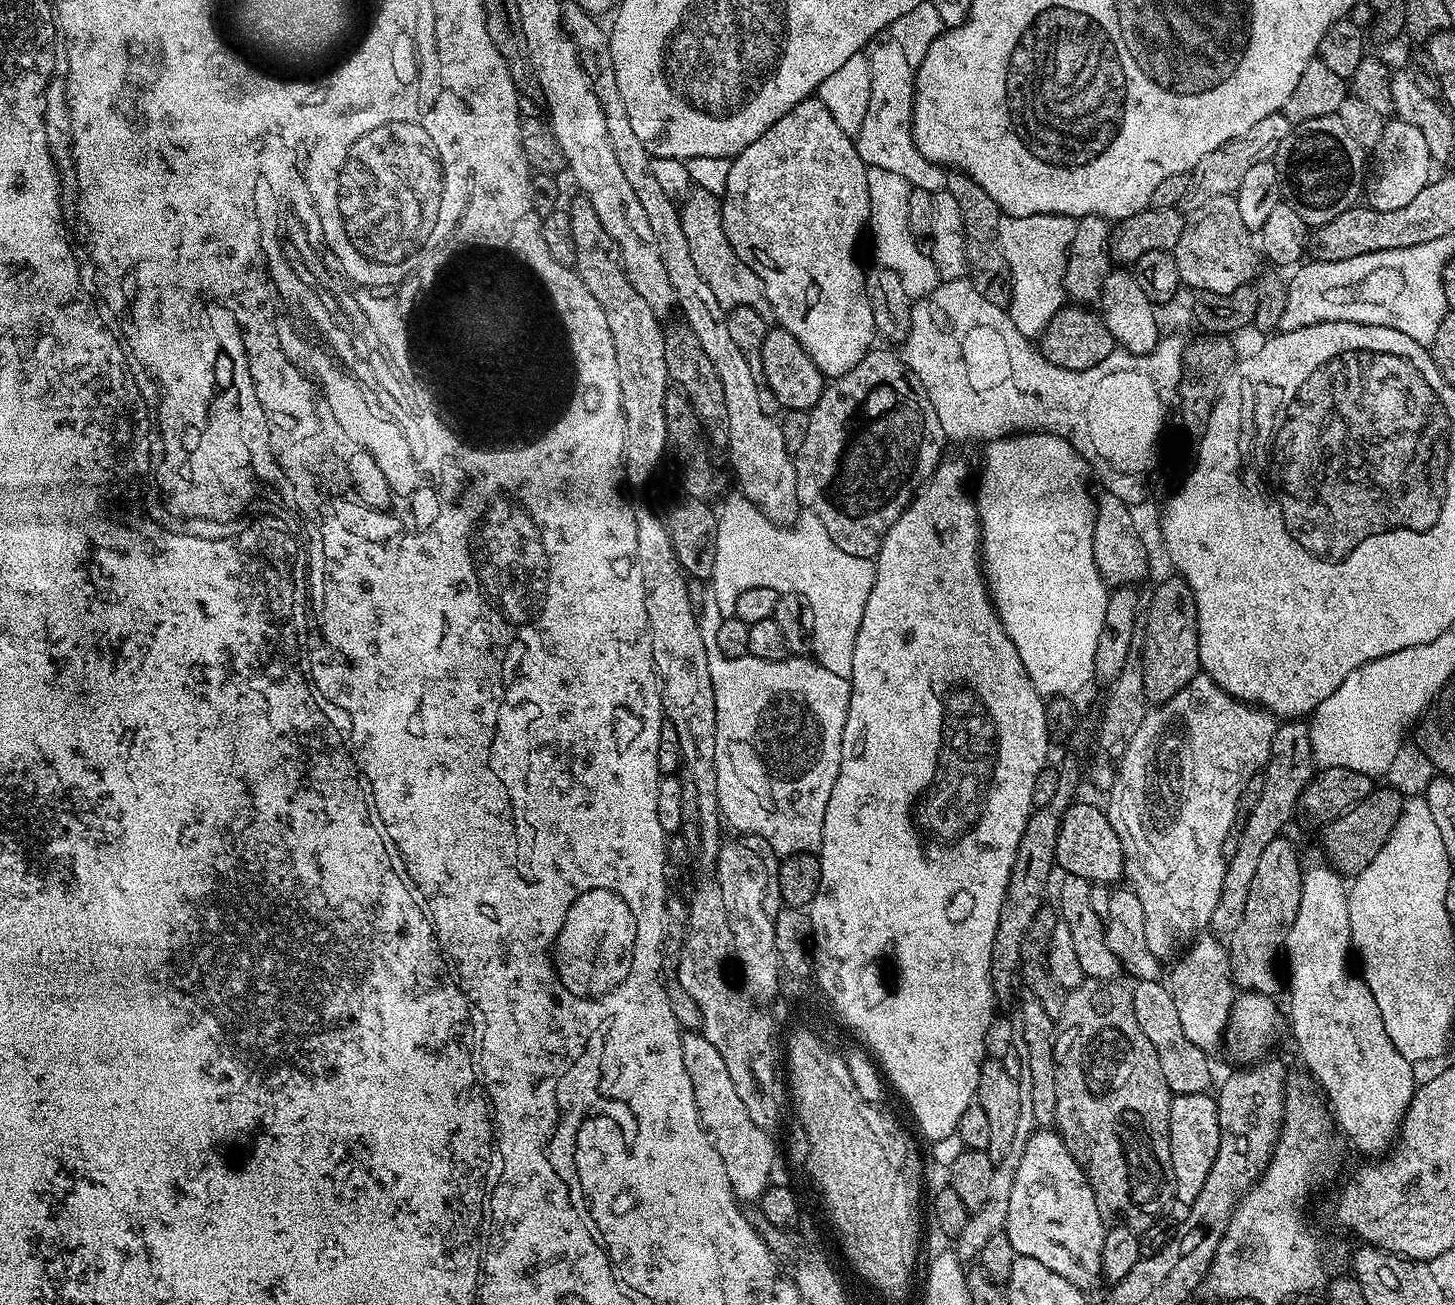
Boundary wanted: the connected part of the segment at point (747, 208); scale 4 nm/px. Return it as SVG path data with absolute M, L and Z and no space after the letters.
M809 98L798 102L794 106L794 110L782 114L782 118L778 118L778 122L774 122L774 126L770 126L770 130L766 130L766 134L754 138L754 142L750 142L750 146L746 146L746 150L742 150L734 157L730 166L730 178L726 182L726 190L720 200L722 230L734 250L734 254L738 254L738 258L742 258L742 262L746 266L750 266L750 270L754 270L754 274L758 274L758 278L763 282L775 323L790 334L794 334L794 338L798 338L798 342L802 342L802 350L806 350L806 354L810 354L810 358L814 358L814 366L818 366L818 370L826 378L835 378L854 370L854 366L858 366L858 362L862 362L864 355L873 347L872 339L877 339L878 336L877 316L870 310L870 298L866 294L864 285L866 272L863 267L860 269L860 264L856 261L856 243L859 242L863 232L865 235L868 228L870 190L866 186L868 168L865 167L862 158L858 156L858 150L853 141L853 137L847 136L842 130L842 126L838 126L838 122L834 122L834 114L830 114L830 110L826 110L826 106L819 98Z

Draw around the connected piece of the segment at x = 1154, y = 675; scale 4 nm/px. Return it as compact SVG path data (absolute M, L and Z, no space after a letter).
M1172 574L1152 592L1152 601L1147 601L1146 636L1142 656L1145 678L1145 698L1149 705L1165 704L1178 690L1187 686L1194 677L1201 675L1200 667L1200 631L1196 628L1196 599L1190 586L1179 574Z

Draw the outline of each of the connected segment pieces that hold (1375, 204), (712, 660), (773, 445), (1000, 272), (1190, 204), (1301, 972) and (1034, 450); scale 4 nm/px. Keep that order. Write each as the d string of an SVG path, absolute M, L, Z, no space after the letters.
M1399 118L1389 119L1385 123L1382 138L1378 138L1374 155L1376 155L1376 188L1369 187L1366 192L1366 204L1374 210L1399 210L1402 206L1409 205L1426 187L1433 175L1431 172L1434 161L1422 131Z
M711 594L705 595L701 604L699 601L698 619L714 686L714 762L718 770L716 793L720 815L727 827L729 824L743 834L762 838L781 858L815 853L824 833L826 802L830 802L830 790L834 790L842 762L842 730L852 693L849 678L838 678L838 674L804 654L790 654L778 662L766 662L750 655L727 660L716 645L722 617Z
M564 2L560 5L560 22L564 26L564 32L576 48L576 56L580 59L582 70L591 78L592 89L602 106L602 114L606 118L606 134L610 134L610 146L614 146L614 158L618 158L618 166L622 166L622 174L626 174L626 179L630 181L638 202L642 202L642 210L654 230L662 266L666 266L666 274L670 274L670 286L674 286L678 312L684 315L681 316L683 323L691 328L698 342L702 342L702 350L706 350L710 362L714 362L718 378L722 382L722 390L726 390L726 443L728 452L732 455L736 480L740 483L739 491L756 509L766 514L766 518L776 524L791 526L796 523L802 512L802 505L796 493L796 461L793 453L788 452L786 442L782 442L779 423L766 415L762 405L758 403L758 386L754 386L754 374L750 374L746 354L738 350L730 334L726 309L720 305L718 298L714 298L714 290L706 286L706 278L698 274L698 266L694 266L690 242L686 242L686 230L682 230L677 201L662 191L662 185L656 181L650 170L652 157L630 126L630 114L626 114L622 94L618 91L618 80L614 78L608 32L600 29L596 20L599 19L593 13L574 2Z
M952 170L947 173L946 191L954 194L958 206L962 209L962 222L966 222L966 258L968 259L967 275L987 300L1004 306L1012 299L1012 271L1000 248L1000 221L1002 213L998 202L974 182L964 172Z
M1283 111L1266 114L1266 118L1262 118L1262 122L1257 122L1254 126L1250 126L1250 130L1246 130L1246 134L1242 134L1238 138L1218 146L1218 150L1206 154L1206 158L1202 158L1202 162L1198 162L1198 166L1191 173L1192 188L1188 191L1188 197L1178 206L1180 211L1187 214L1192 209L1200 208L1206 202L1210 202L1210 198L1235 194L1239 184L1242 183L1242 177L1257 162L1266 162L1275 157L1278 146L1282 146L1283 140L1292 133L1293 127L1294 125L1284 117Z
M1321 862L1321 864L1312 864L1303 869L1302 872L1304 881L1302 882L1302 894L1300 895L1300 905L1298 906L1298 918L1294 918L1294 926L1290 926L1290 934L1286 934L1286 942L1283 946L1283 951L1286 953L1286 960L1288 956L1288 972L1292 975L1292 981L1289 982L1288 988L1292 991L1292 997L1288 1000L1288 1012L1286 1008L1286 1016L1289 1020L1292 1019L1292 1036L1296 1039L1296 1048L1300 1051L1300 1056L1304 1059L1305 1064L1308 1066L1309 1070L1313 1072L1314 1075L1320 1079L1320 1084L1322 1087L1328 1091L1328 1098L1332 1102L1332 1108L1330 1107L1331 1113L1334 1115L1335 1123L1338 1125L1338 1128L1341 1128L1342 1131L1348 1135L1348 1140L1353 1144L1354 1147L1357 1148L1360 1152L1366 1152L1370 1158L1380 1158L1385 1155L1391 1149L1398 1133L1400 1130L1400 1124L1404 1120L1404 1115L1406 1114L1406 1110L1410 1106L1410 1102L1412 1101L1413 1094L1416 1093L1416 1089L1418 1087L1418 1079L1416 1080L1416 1076L1412 1073L1412 1068L1414 1068L1413 1061L1407 1060L1402 1054L1398 1054L1398 1046L1394 1046L1394 1042L1390 1040L1390 1034L1386 1032L1386 1026L1382 1022L1382 1010L1378 1010L1378 1002L1374 1002L1374 994L1370 994L1370 986L1366 986L1366 982L1364 981L1363 975L1358 971L1357 965L1354 963L1354 949L1352 946L1352 935L1350 934L1350 910L1348 909L1348 888L1346 887L1345 877L1341 876L1339 872L1336 871L1335 868L1332 867L1331 864L1327 862Z
M1030 432L1027 434L1013 434L1007 438L1001 438L991 441L987 445L988 448L984 452L984 469L980 472L980 489L975 489L974 499L976 502L976 515L980 517L980 550L982 553L982 567L984 569L984 579L988 582L988 591L992 598L992 603L996 605L996 612L1000 615L1000 625L1006 630L1006 634L1010 638L1010 642L1014 642L1014 646L1018 650L1018 658L1022 658L1022 666L1026 670L1026 674L1030 678L1030 682L1034 686L1034 690L1041 698L1051 698L1054 696L1075 697L1075 692L1080 692L1088 683L1094 680L1094 650L1098 650L1098 634L1102 634L1102 622L1106 618L1106 602L1108 601L1109 585L1105 584L1104 579L1100 577L1098 566L1094 562L1094 522L1096 521L1096 502L1097 497L1092 496L1092 492L1088 489L1088 476L1090 477L1090 469L1088 463L1084 461L1084 456L1078 454L1078 450L1074 450L1074 446L1070 446L1070 442L1066 442L1062 438L1058 438L1049 432Z

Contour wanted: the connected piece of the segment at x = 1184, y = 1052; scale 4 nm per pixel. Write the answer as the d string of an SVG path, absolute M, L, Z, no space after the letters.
M1159 979L1136 980L1131 989L1134 1018L1138 1018L1138 1026L1142 1026L1142 1034L1150 1038L1150 1044L1158 1054L1158 1062L1162 1065L1162 1078L1166 1078L1166 1086L1175 1095L1198 1094L1208 1092L1212 1084L1212 1064L1209 1053L1204 1052L1186 1038L1182 1030L1181 1019L1178 1018L1174 998L1169 992L1169 985Z

